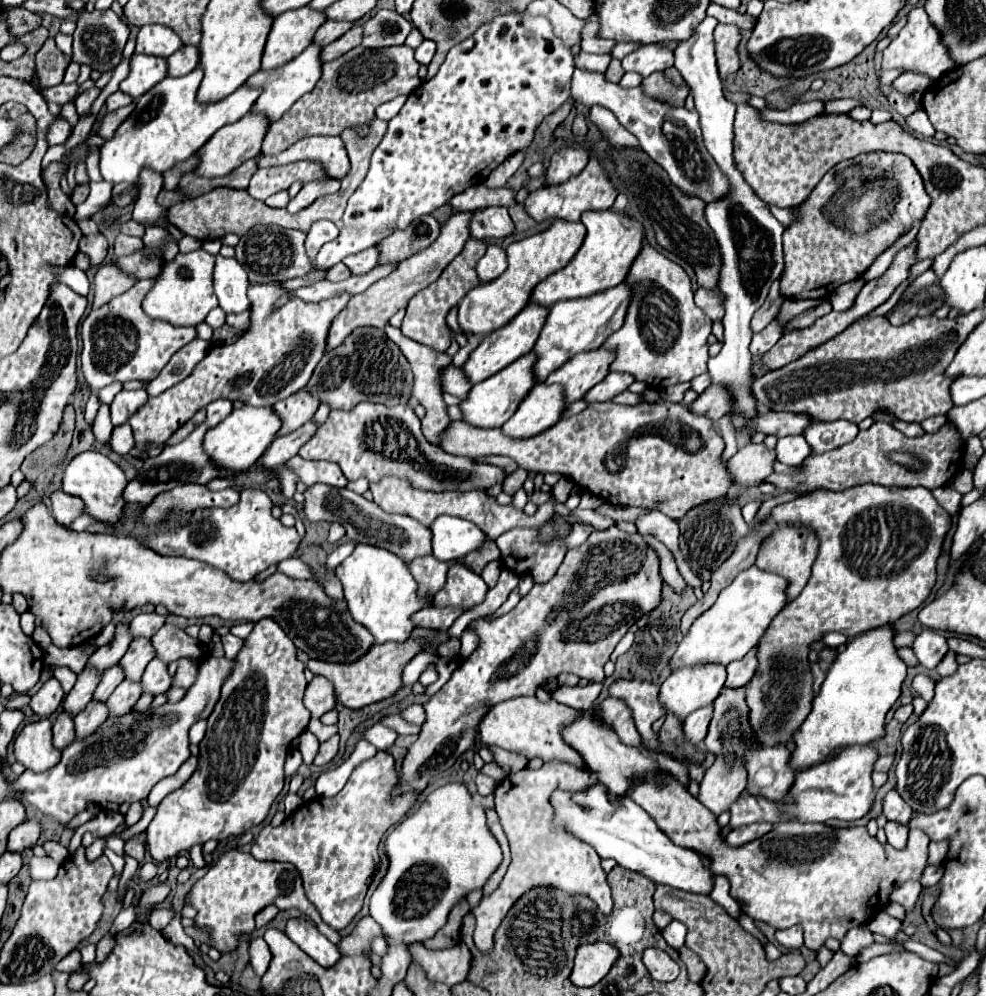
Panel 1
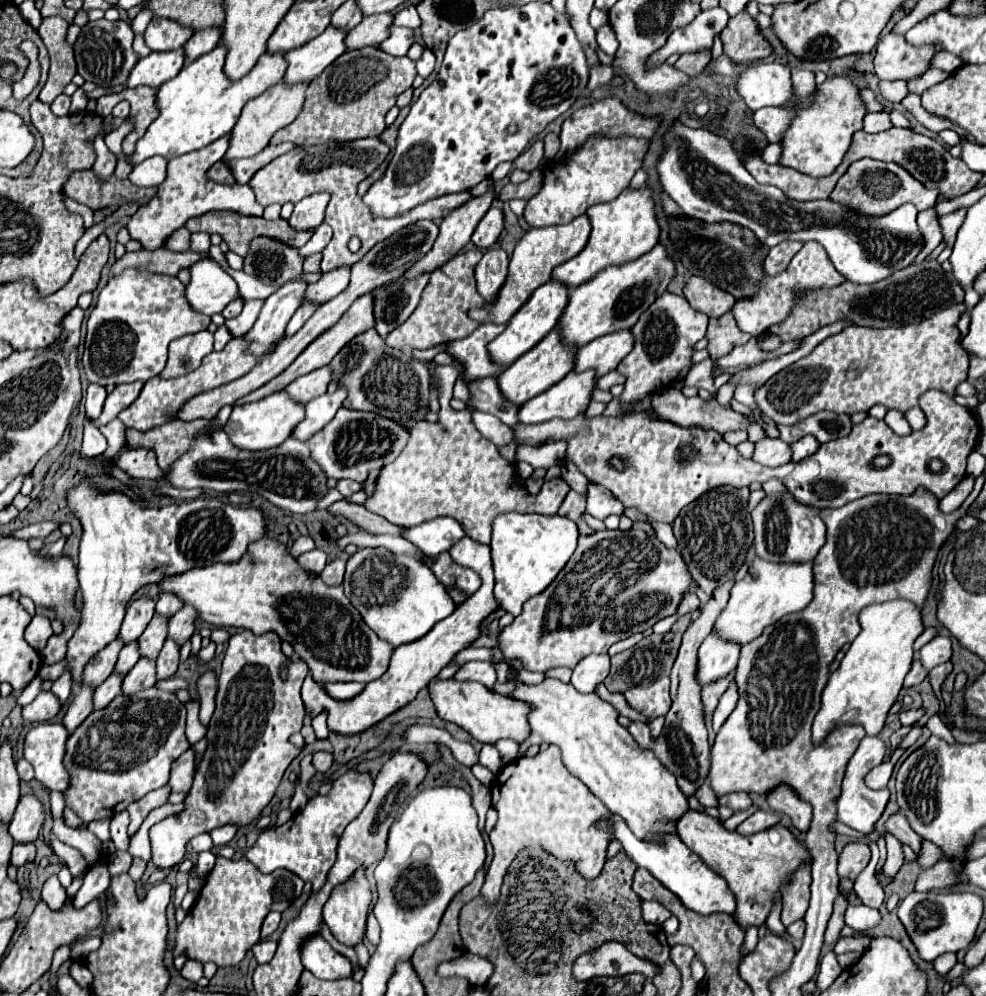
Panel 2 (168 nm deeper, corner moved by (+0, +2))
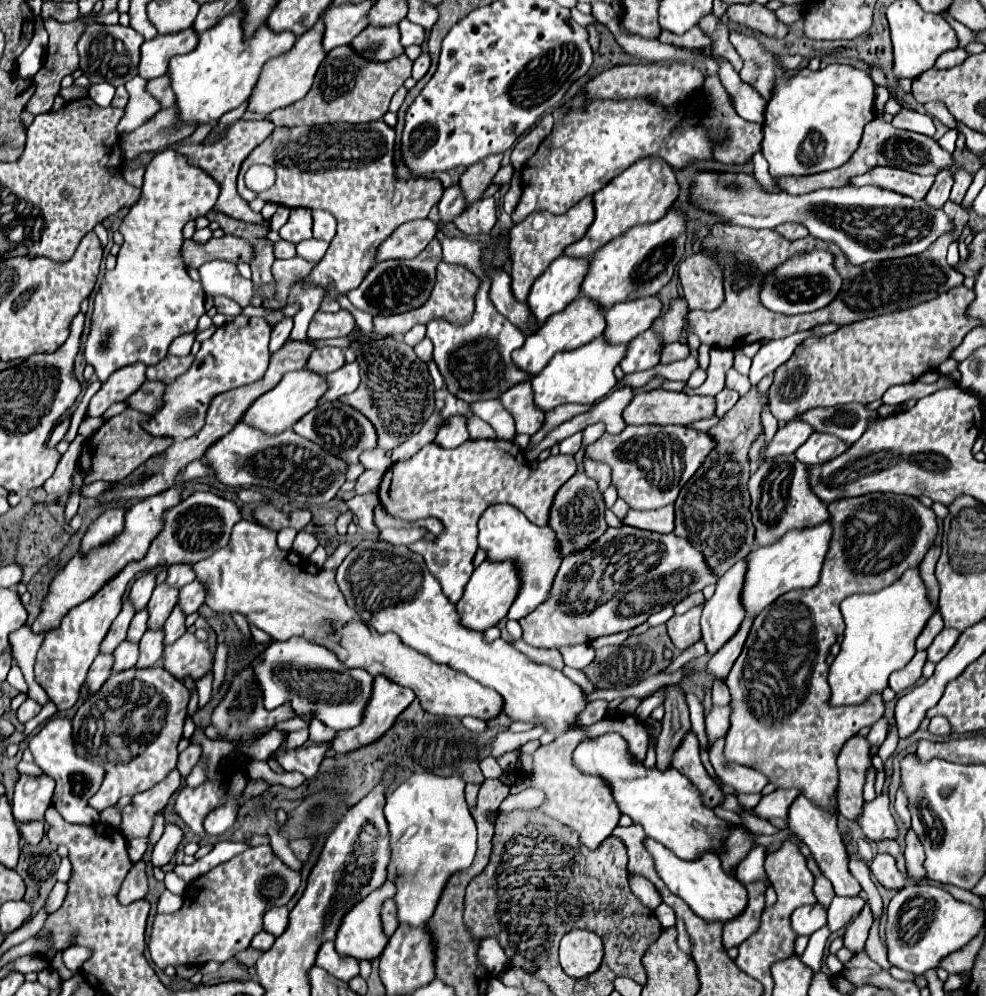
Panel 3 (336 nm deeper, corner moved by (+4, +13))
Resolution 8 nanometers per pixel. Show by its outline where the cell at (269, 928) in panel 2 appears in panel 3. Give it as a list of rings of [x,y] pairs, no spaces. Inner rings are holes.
[[[275,906],[265,914],[265,930],[273,936],[281,936],[289,926],[289,910],[287,906]]]

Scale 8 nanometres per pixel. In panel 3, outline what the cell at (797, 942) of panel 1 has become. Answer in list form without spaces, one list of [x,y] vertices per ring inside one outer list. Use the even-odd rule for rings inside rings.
[[[821,904],[801,906],[793,912],[791,924],[799,936],[811,936],[813,932],[827,924],[827,910]]]

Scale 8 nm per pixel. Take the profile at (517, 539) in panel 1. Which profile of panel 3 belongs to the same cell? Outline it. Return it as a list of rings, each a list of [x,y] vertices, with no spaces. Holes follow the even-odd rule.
[[[495,504],[489,506],[479,520],[479,546],[485,548],[487,558],[491,560],[513,558],[519,568],[521,590],[507,614],[509,620],[525,618],[529,612],[533,612],[533,608],[537,608],[537,604],[543,604],[547,600],[549,588],[553,584],[553,576],[557,574],[557,568],[561,564],[555,532],[551,528],[547,526],[539,528],[531,524],[521,512],[517,512],[517,508],[509,504]]]

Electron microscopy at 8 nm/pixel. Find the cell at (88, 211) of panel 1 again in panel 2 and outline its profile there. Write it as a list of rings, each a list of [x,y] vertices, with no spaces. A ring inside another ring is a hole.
[[[97,135],[95,139],[95,153],[97,153],[97,159],[91,167],[91,171],[95,175],[99,175],[99,181],[109,181],[109,177],[113,175],[115,171],[115,163],[117,163],[117,157],[107,149],[107,145],[103,143],[103,135]]]

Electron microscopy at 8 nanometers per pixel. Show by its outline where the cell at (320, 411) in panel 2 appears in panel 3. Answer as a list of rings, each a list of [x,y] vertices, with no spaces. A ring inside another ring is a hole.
[[[357,362],[345,364],[345,366],[339,368],[337,372],[331,372],[331,374],[327,376],[327,382],[329,382],[329,390],[325,392],[325,396],[323,396],[319,402],[331,402],[331,400],[337,400],[337,398],[343,396],[343,394],[355,392],[357,386],[359,386],[359,382],[361,382],[359,364],[357,364]]]

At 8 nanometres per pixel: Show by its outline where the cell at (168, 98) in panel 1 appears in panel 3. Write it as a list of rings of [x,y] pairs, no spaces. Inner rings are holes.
[[[237,8],[213,28],[199,36],[199,46],[183,56],[175,56],[169,66],[169,78],[173,92],[177,96],[177,106],[183,122],[205,124],[209,120],[221,118],[225,112],[237,108],[241,102],[249,100],[253,88],[259,80],[261,68],[269,58],[289,52],[295,44],[293,32],[273,32],[267,22],[257,28],[253,36],[243,34],[245,10]]]

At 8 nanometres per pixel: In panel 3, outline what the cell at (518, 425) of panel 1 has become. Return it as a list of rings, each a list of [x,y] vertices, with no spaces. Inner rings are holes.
[[[601,336],[591,340],[589,344],[573,350],[573,352],[561,352],[553,356],[553,360],[547,364],[547,368],[541,370],[541,374],[531,380],[533,392],[535,392],[535,404],[541,410],[553,410],[561,404],[595,404],[603,396],[611,392],[611,388],[617,384],[617,378],[613,374],[615,366],[623,360],[627,344],[605,344]]]

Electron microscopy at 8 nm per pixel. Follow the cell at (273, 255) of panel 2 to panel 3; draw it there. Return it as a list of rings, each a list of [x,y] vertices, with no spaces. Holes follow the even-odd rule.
[[[295,256],[289,260],[275,260],[273,262],[273,278],[277,282],[277,296],[273,296],[269,302],[263,304],[263,308],[283,308],[285,296],[289,296],[289,284],[293,280],[305,278],[313,268],[313,262]]]

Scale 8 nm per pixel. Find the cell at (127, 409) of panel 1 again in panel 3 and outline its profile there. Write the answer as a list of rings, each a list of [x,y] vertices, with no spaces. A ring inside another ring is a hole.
[[[129,364],[113,372],[99,388],[99,392],[91,398],[87,406],[87,416],[101,416],[111,404],[127,400],[133,390],[141,388],[145,382],[145,364]]]

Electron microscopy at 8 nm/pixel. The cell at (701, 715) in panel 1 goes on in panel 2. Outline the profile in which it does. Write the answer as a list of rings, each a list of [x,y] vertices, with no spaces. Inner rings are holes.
[[[733,673],[731,675],[727,675],[725,679],[719,679],[719,681],[715,681],[715,683],[711,683],[711,685],[707,685],[707,687],[703,687],[703,691],[701,691],[701,701],[703,701],[703,705],[705,705],[705,715],[709,715],[709,713],[713,713],[715,709],[717,709],[717,701],[719,701],[719,697],[723,695],[723,691],[729,687],[729,683],[733,681]]]

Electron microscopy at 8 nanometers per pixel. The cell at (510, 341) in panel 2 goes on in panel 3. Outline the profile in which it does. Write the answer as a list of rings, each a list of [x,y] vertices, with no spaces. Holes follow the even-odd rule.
[[[563,254],[537,278],[527,302],[539,324],[543,324],[551,314],[561,312],[581,294],[581,280],[589,270],[589,260],[593,260],[593,256],[573,258]]]

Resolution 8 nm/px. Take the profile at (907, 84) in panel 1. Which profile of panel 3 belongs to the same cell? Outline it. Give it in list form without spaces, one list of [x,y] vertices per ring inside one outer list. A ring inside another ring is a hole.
[[[955,48],[955,50],[949,50],[945,54],[941,54],[935,62],[935,68],[953,68],[957,64],[961,64],[969,54],[965,52],[965,48]]]

